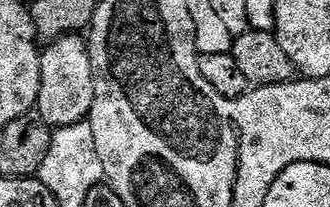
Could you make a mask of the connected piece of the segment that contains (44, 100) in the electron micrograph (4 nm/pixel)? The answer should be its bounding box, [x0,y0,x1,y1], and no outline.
[36,33,95,129]

